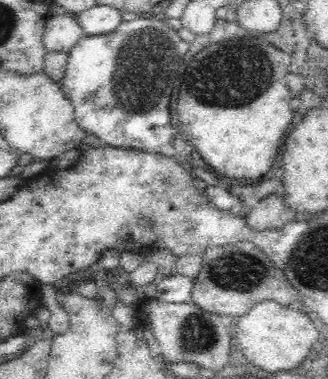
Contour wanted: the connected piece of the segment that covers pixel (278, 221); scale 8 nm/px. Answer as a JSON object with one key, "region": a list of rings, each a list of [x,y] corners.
{"region":[[[277,192],[269,194],[261,202],[255,202],[253,209],[245,217],[248,227],[261,232],[283,228],[287,222],[291,222],[295,218],[295,209],[287,208],[284,198],[281,192]]]}

